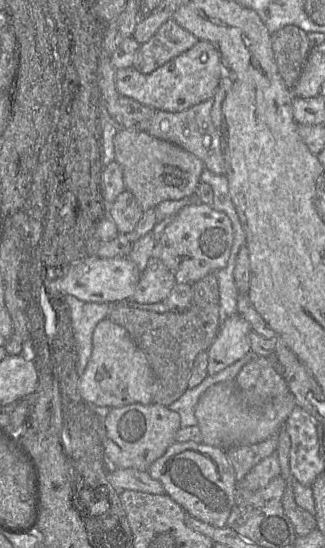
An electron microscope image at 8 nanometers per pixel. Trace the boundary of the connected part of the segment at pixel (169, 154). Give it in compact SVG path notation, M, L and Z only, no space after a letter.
M119 128L114 138L114 159L120 164L125 188L136 198L143 211L154 209L165 200L195 195L205 165L182 147L156 138L147 131Z

